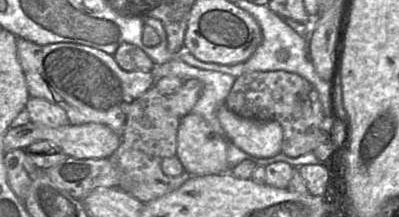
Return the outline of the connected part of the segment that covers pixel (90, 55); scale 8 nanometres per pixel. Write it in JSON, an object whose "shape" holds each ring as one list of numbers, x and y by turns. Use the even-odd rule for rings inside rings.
{"shape":[[17,37,17,56,22,67,30,97,43,98,62,107,72,125,99,123,108,126,120,138,126,124,126,107,150,89,157,81,151,71,124,71,114,56,77,43,38,45]]}

